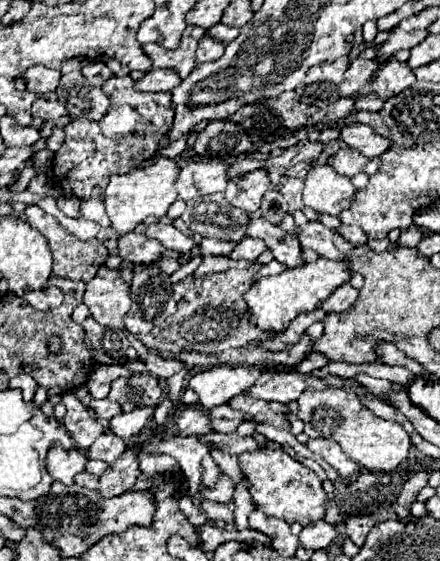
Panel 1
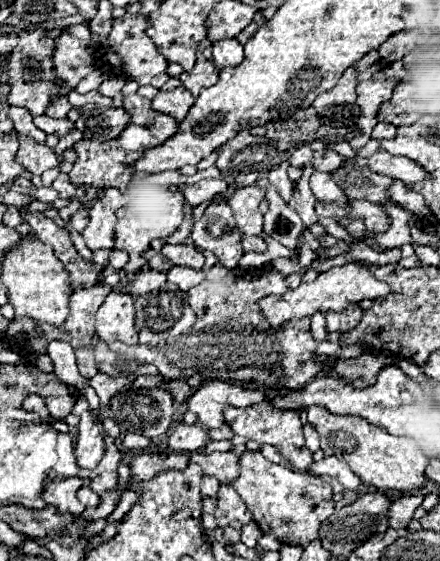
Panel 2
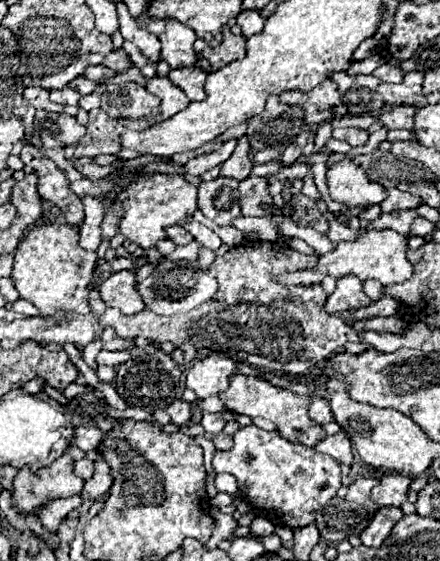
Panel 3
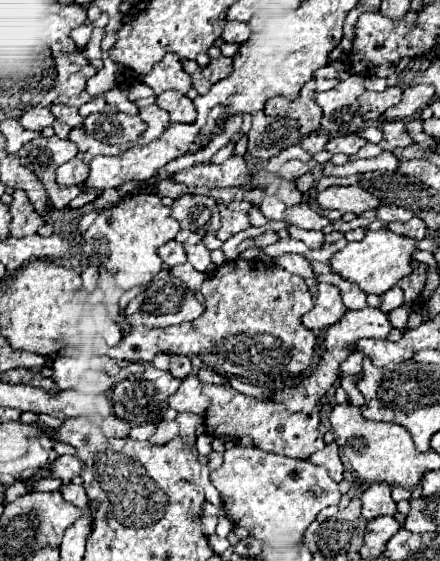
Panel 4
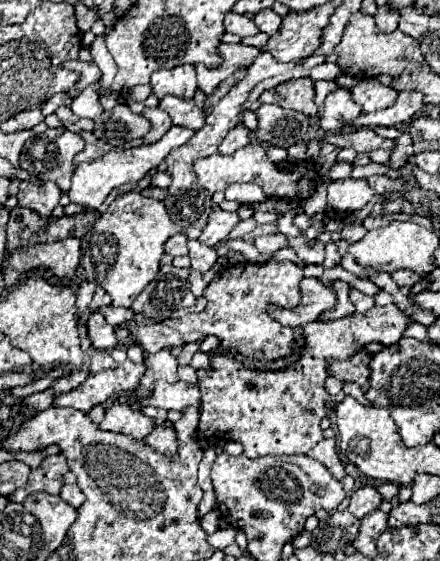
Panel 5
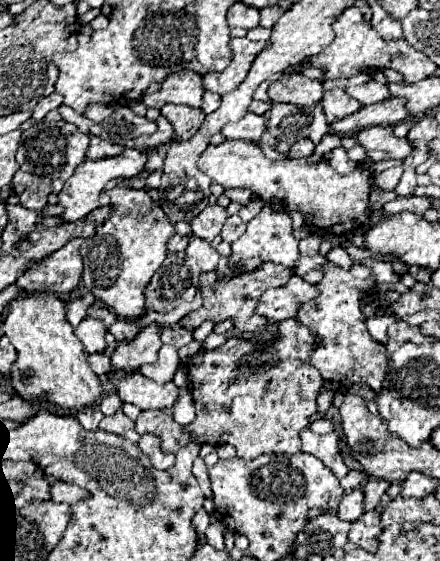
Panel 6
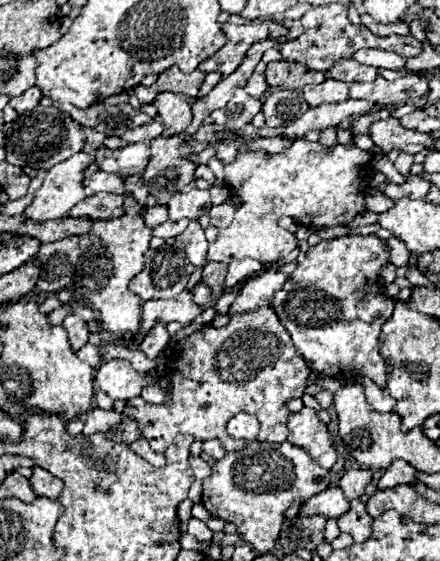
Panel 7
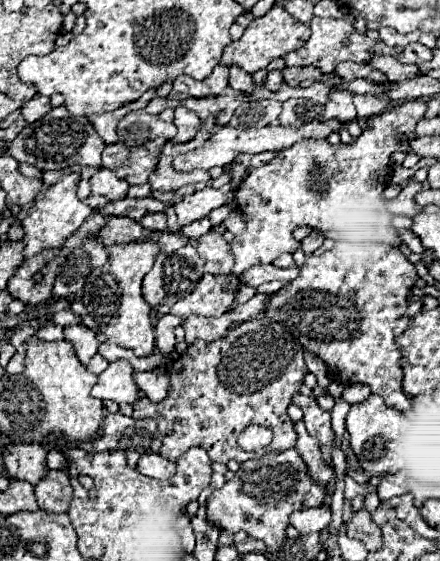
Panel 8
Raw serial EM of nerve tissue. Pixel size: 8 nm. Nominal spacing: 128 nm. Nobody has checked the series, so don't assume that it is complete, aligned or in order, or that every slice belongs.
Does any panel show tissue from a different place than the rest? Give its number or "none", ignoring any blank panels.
none

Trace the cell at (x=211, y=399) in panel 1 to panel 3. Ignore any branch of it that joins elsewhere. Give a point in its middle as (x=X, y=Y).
(x=209, y=376)

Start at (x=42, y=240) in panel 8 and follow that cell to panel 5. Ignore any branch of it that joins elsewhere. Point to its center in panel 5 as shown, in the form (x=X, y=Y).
(x=92, y=182)

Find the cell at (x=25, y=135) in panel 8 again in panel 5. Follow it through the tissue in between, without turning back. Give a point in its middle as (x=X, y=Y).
(x=50, y=157)

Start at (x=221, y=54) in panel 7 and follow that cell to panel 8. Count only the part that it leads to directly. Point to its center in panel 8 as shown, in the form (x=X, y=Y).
(x=269, y=37)

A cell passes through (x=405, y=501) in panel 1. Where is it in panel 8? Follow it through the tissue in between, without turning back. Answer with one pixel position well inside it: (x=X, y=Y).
(x=316, y=519)

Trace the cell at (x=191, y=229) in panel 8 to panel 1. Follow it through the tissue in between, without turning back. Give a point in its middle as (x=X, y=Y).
(x=135, y=249)

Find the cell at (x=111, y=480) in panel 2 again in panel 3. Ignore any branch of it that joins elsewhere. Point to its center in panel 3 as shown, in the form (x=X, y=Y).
(x=102, y=483)

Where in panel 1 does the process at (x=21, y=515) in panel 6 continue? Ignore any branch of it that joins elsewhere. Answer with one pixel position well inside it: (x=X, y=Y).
(x=62, y=464)

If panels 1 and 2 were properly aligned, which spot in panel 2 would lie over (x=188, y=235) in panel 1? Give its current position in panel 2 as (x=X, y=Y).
(x=199, y=255)

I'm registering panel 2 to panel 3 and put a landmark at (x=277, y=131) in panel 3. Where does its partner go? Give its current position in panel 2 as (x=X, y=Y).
(x=261, y=150)

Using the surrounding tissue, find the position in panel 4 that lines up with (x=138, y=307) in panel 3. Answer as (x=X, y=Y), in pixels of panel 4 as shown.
(x=128, y=331)

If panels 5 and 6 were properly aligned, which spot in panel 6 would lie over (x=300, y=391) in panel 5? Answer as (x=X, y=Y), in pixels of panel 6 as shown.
(x=300, y=391)

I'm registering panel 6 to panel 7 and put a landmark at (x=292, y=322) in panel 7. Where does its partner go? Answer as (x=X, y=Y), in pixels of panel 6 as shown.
(x=302, y=331)

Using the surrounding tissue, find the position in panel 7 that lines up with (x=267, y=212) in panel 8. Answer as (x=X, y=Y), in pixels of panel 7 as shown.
(x=256, y=203)

